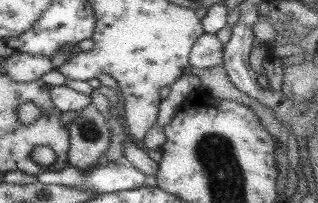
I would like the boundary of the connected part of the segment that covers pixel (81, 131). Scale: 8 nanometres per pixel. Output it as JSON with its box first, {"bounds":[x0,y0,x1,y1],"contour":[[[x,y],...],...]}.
{"bounds":[67,105,110,171],"contour":[[[93,105],[81,110],[79,116],[67,124],[67,165],[85,171],[103,160],[110,144],[110,128],[107,120]]]}

